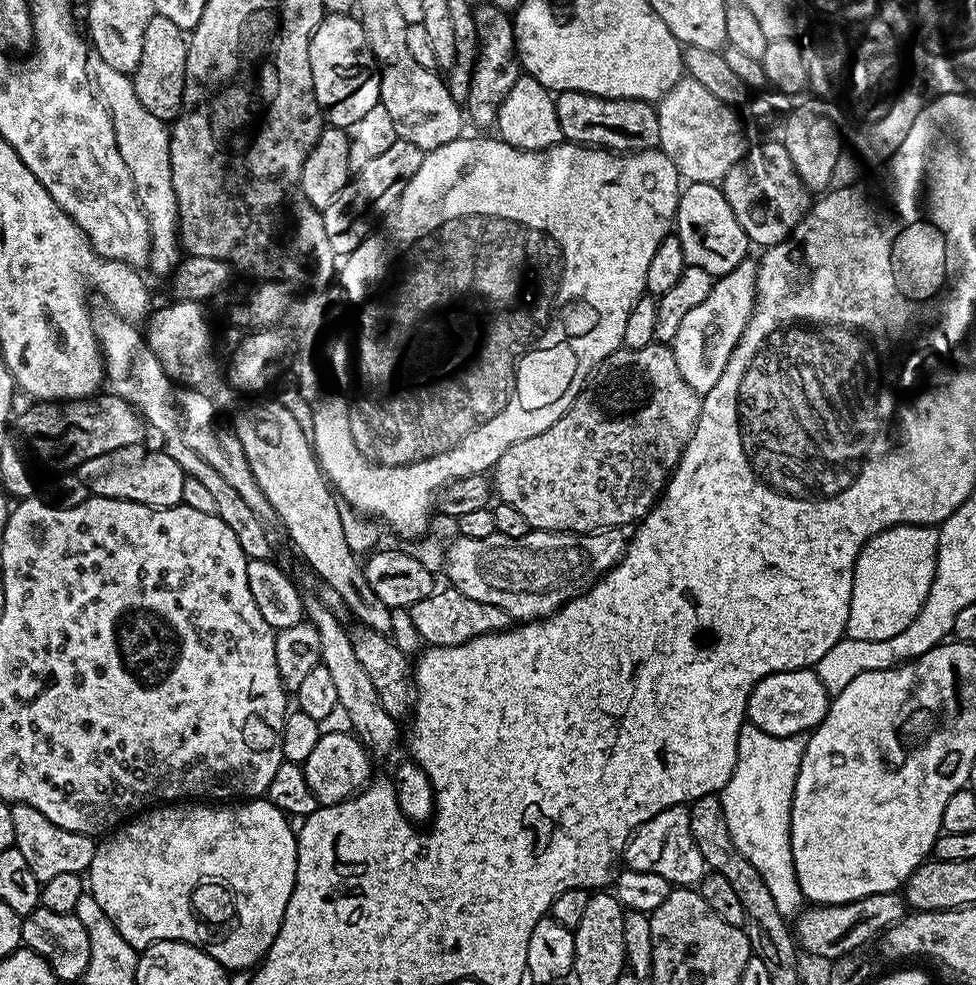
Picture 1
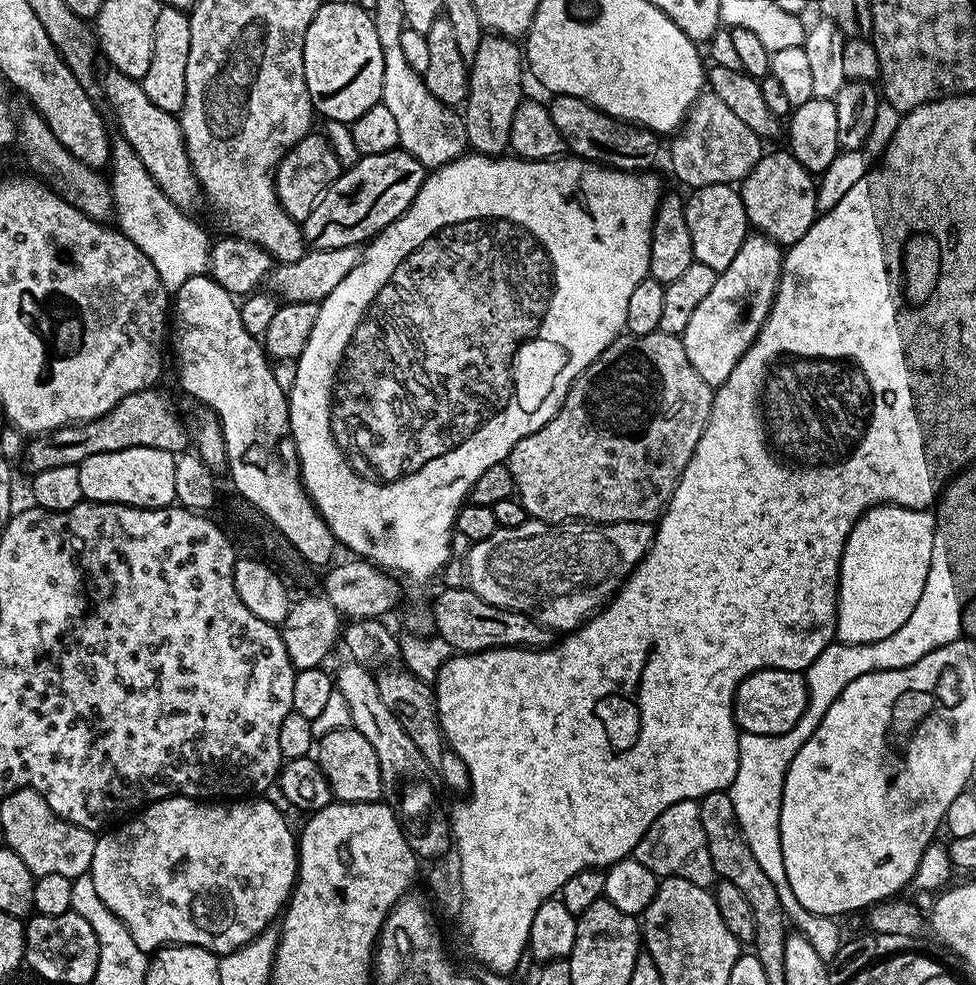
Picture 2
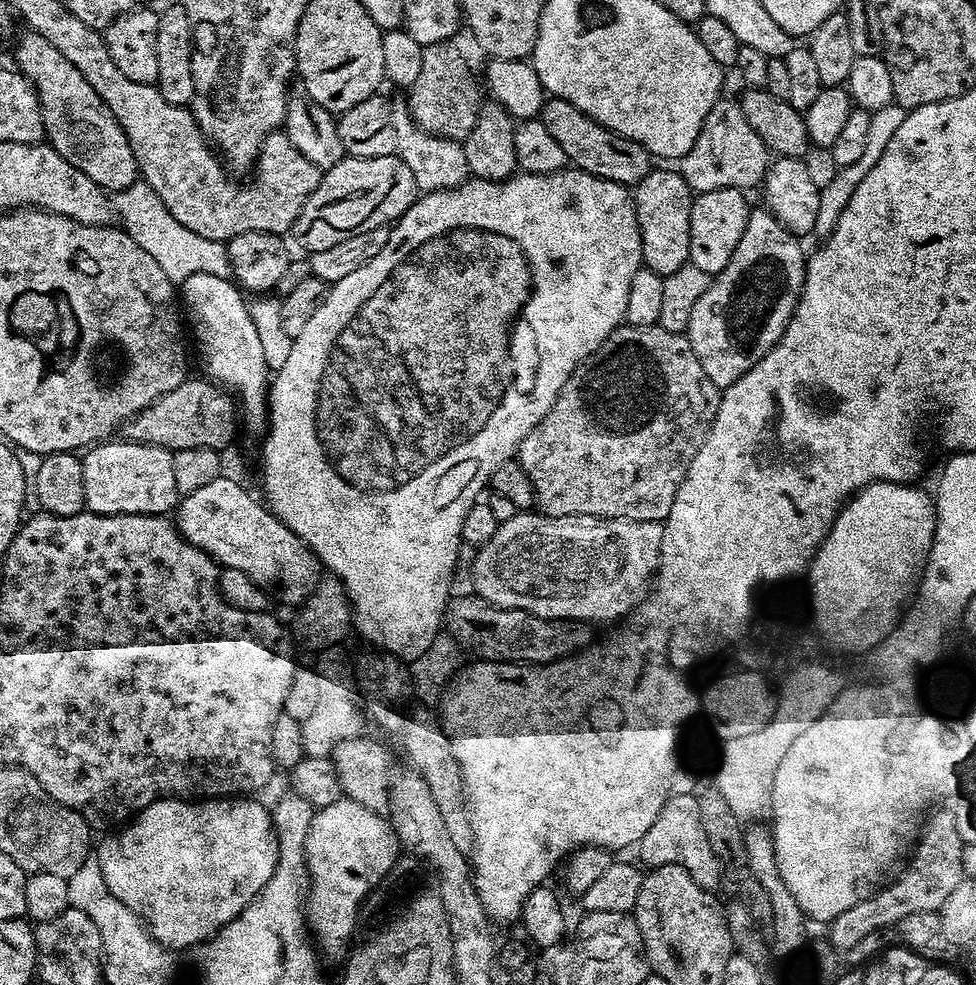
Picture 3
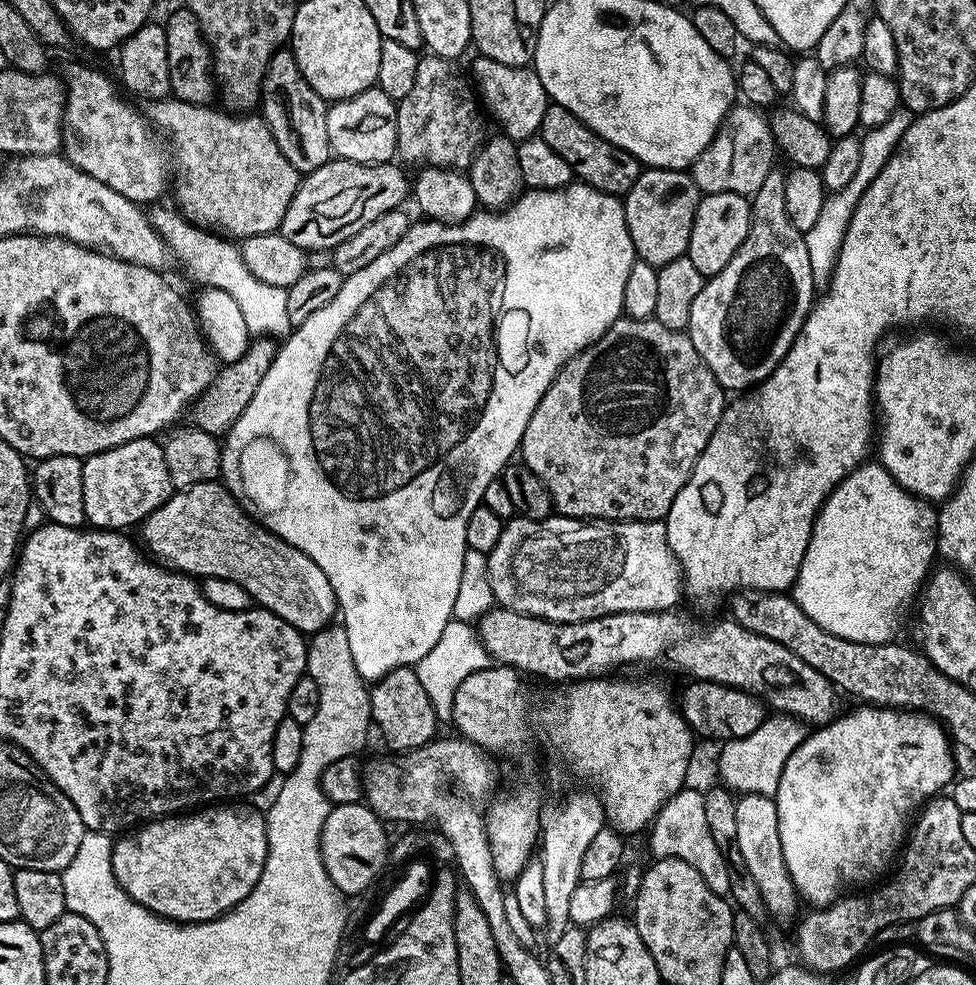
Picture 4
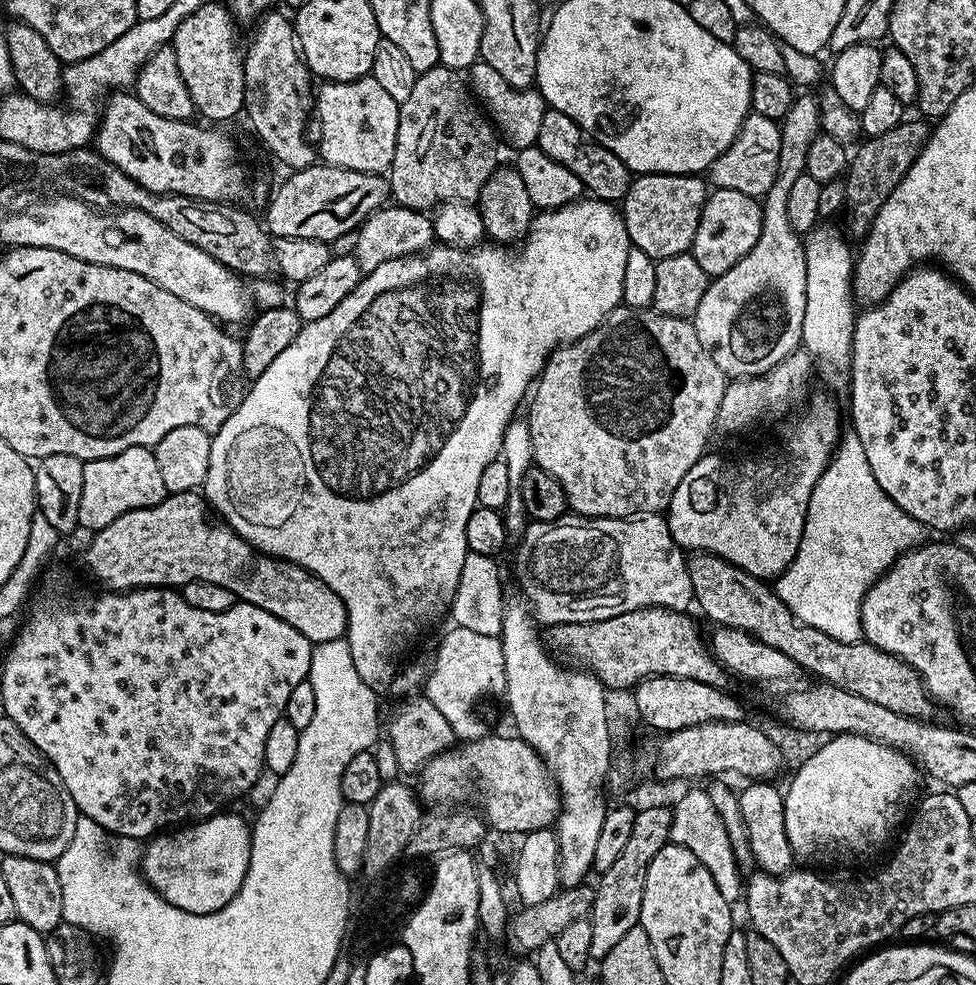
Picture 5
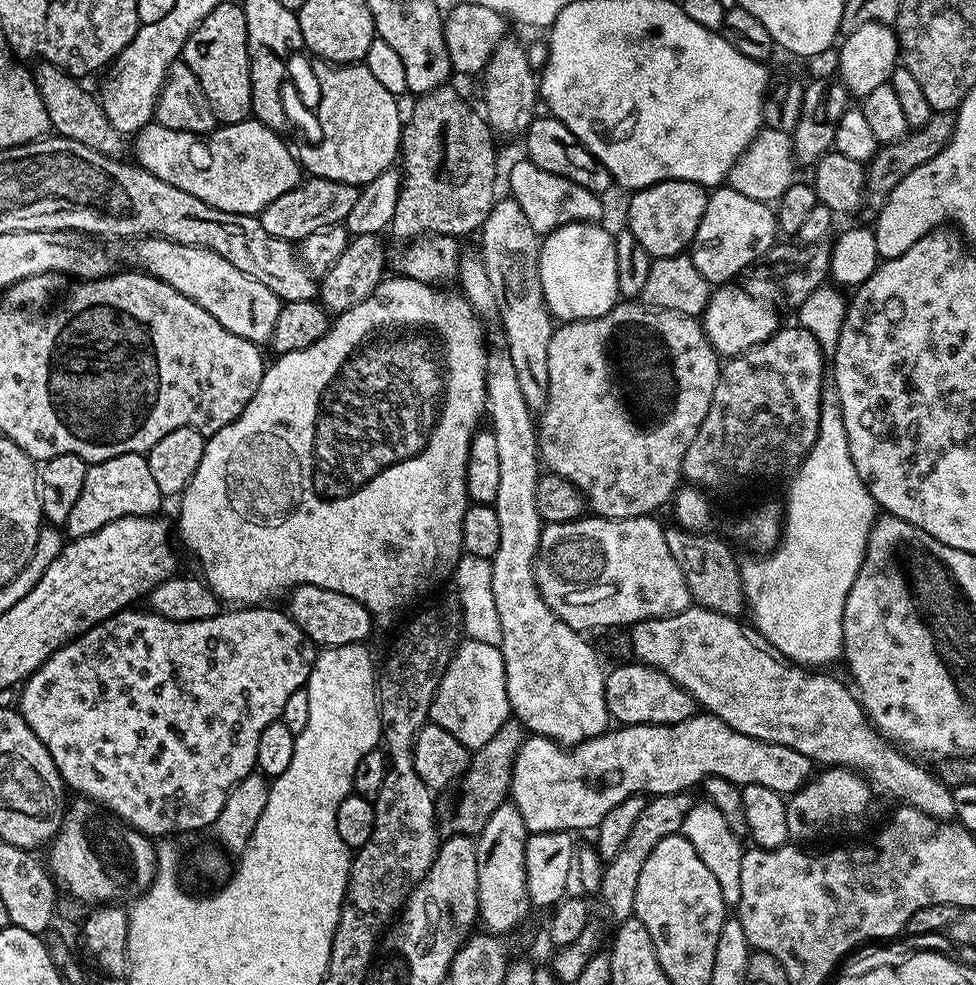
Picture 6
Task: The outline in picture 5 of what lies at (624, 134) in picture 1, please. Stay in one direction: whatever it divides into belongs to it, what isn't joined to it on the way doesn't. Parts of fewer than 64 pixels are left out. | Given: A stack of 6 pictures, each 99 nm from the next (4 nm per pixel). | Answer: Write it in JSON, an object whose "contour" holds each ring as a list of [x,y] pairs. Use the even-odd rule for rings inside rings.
{"contour":[[[548,108],[543,115],[535,147],[550,154],[550,158],[554,158],[554,162],[559,162],[561,166],[566,166],[566,170],[574,170],[575,176],[584,183],[585,189],[595,199],[623,201],[624,195],[628,193],[628,187],[633,182],[634,173],[628,169],[626,162],[622,162],[622,158],[618,158],[618,154],[610,154],[606,146],[593,140],[574,121],[566,118],[566,114],[553,108]]]}

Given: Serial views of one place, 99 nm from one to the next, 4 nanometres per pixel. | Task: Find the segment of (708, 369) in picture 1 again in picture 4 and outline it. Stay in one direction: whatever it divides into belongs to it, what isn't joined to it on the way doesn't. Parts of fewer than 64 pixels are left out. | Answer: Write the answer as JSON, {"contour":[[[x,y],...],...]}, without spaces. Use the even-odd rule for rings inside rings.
{"contour":[[[772,167],[770,174],[766,174],[762,186],[752,193],[750,203],[752,221],[742,246],[718,275],[705,279],[702,294],[698,294],[694,306],[690,306],[690,322],[686,329],[690,342],[694,342],[694,350],[698,350],[702,362],[710,366],[714,378],[725,390],[751,389],[784,361],[794,338],[798,338],[802,330],[804,319],[812,310],[812,292],[817,291],[804,233],[798,231],[794,222],[790,222],[790,214],[786,214],[786,175],[779,167]]]}

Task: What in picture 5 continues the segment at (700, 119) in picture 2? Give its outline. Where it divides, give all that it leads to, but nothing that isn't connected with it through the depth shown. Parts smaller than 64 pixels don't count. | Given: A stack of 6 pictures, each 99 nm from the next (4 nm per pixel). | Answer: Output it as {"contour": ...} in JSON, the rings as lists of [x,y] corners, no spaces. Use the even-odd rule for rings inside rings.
{"contour":[[[751,111],[747,118],[742,122],[734,142],[730,142],[728,149],[719,156],[711,166],[710,180],[716,188],[725,188],[726,190],[739,190],[741,194],[750,194],[757,198],[762,198],[770,190],[770,186],[776,177],[778,170],[778,146],[780,145],[780,126],[779,123],[770,118],[762,118],[762,114]]]}

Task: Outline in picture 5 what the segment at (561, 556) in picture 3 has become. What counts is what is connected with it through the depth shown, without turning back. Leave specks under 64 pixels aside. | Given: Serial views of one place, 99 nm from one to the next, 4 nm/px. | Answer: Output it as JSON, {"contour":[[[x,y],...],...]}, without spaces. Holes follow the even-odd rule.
{"contour":[[[663,515],[622,520],[588,518],[576,522],[580,524],[564,523],[532,522],[518,536],[519,595],[541,625],[598,622],[639,608],[688,612],[693,607],[689,557],[674,542]]]}

